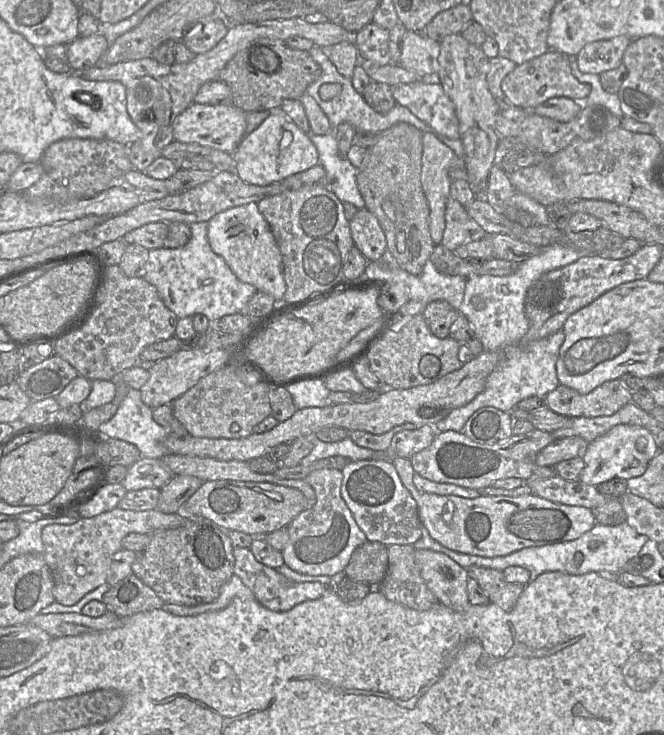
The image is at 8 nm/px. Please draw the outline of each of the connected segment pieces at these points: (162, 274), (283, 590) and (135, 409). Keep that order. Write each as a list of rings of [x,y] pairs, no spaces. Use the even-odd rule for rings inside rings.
[[[208,222],[189,225],[191,239],[180,248],[149,250],[144,279],[155,286],[158,294],[178,319],[203,314],[211,323],[226,315],[240,313],[257,289],[240,281],[225,260],[213,252],[208,241]]]
[[[235,547],[234,574],[253,592],[255,599],[264,607],[273,611],[287,611],[307,600],[320,598],[327,590],[328,584],[321,582],[293,582],[280,574],[277,569],[268,567],[255,559],[250,548]]]
[[[129,388],[116,414],[97,431],[135,445],[142,457],[161,459],[170,454],[165,446],[169,431],[154,421],[152,410],[142,401],[140,390]]]

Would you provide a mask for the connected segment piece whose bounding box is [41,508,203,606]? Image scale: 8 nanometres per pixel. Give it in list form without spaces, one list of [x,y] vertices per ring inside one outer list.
[[[114,508],[91,518],[80,518],[70,525],[54,523],[45,526],[41,533],[44,545],[42,555],[53,577],[55,601],[65,606],[74,605],[87,593],[104,584],[112,558],[122,549],[122,541],[128,534],[153,534],[178,528],[198,517],[203,516],[186,515],[183,512],[165,514],[157,509],[131,511]]]

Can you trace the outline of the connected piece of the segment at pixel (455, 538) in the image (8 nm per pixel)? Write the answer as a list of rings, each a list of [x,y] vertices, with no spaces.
[[[394,458],[391,462],[402,484],[416,501],[419,519],[430,536],[441,545],[460,553],[482,557],[504,556],[528,547],[575,540],[597,523],[589,508],[555,503],[532,494],[466,499],[421,493],[414,486],[415,472],[410,460]]]

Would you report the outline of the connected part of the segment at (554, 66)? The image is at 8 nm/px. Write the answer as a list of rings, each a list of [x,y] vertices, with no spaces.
[[[548,50],[538,57],[517,65],[503,79],[501,89],[507,102],[528,112],[555,97],[567,97],[584,102],[591,91],[589,84],[579,82],[572,74],[569,56],[555,50]]]

